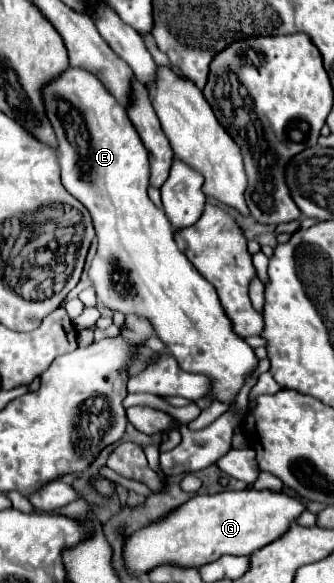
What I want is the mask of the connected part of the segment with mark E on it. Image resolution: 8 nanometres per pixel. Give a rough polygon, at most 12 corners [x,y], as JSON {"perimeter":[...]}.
{"perimeter":[[98,77],[44,87],[62,183],[92,213],[98,303],[148,319],[232,405],[258,357],[146,193]]}

